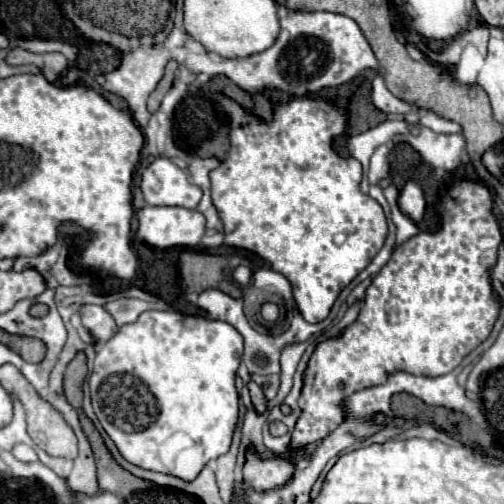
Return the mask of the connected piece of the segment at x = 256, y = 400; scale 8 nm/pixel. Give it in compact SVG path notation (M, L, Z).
M250 380L247 384L250 387L250 393L252 393L252 403L254 403L254 407L256 407L256 411L258 413L262 413L265 410L266 398L264 393L262 393L262 389L258 387L258 385Z

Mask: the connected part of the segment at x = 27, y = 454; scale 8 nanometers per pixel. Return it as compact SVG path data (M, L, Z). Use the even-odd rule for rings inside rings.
M16 443L10 451L6 453L12 453L18 461L24 461L24 463L34 463L34 461L40 461L35 454L35 448L30 447L27 443Z

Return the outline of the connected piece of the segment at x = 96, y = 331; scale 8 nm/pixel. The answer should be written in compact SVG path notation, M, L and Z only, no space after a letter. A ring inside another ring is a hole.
M82 305L80 307L82 325L92 331L92 335L100 341L108 341L114 335L114 319L112 315L100 305Z

